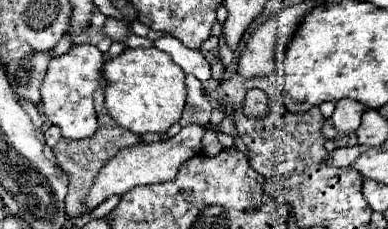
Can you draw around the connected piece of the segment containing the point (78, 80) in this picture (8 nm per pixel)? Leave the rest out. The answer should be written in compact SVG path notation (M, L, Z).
M92 44L72 46L66 54L56 56L48 64L46 78L42 82L42 106L52 124L58 124L62 136L80 140L96 132L96 112L92 106L92 94L98 88L100 72L104 66L104 54Z

